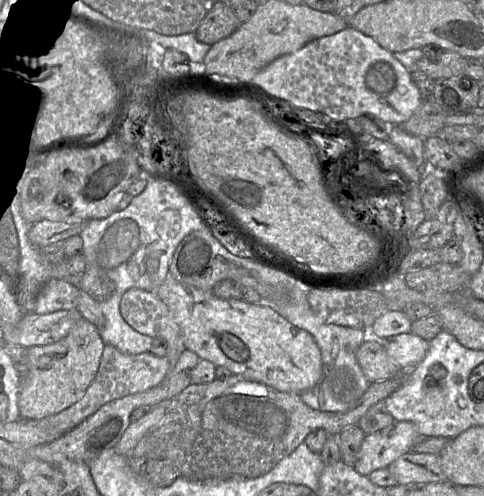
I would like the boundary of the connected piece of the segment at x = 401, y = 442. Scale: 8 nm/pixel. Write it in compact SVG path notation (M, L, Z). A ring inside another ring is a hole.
M395 421L380 431L367 434L363 440L358 460L353 468L358 473L367 477L377 469L387 468L400 456L412 451L419 435L420 433L416 425L409 421Z

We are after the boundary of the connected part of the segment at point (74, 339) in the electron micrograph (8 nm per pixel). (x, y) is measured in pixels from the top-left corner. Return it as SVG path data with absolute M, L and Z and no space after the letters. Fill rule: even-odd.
M81 318L57 342L29 347L18 398L20 416L42 419L63 411L79 400L97 374L104 346L98 328Z

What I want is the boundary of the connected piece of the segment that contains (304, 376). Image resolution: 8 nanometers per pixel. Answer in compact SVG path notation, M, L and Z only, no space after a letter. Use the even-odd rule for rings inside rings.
M168 272L157 288L157 296L169 307L179 325L187 349L215 366L223 366L232 374L264 384L276 391L293 394L313 388L323 374L320 349L312 335L300 329L264 303L248 303L243 299L223 299L212 291L203 291L184 285Z

